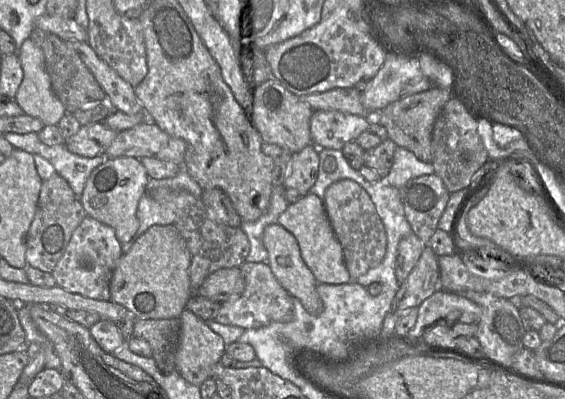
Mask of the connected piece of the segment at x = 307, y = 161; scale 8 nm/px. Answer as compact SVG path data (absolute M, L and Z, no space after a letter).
M309 144L292 155L283 186L296 189L302 195L309 193L319 170L319 148Z

